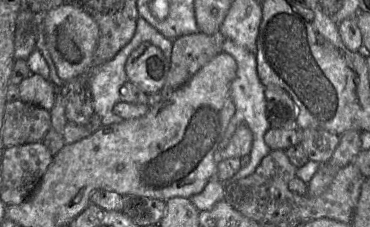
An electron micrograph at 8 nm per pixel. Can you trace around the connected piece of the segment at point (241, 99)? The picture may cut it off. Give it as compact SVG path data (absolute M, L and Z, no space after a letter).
M225 38L224 42L222 43L222 50L224 52L227 52L230 54L234 60L236 61L237 65L237 72L235 78L232 80L231 85L230 85L230 92L231 92L231 97L235 105L235 113L230 119L227 129L225 131L225 134L222 138L222 141L220 142L217 150L216 150L216 156L219 156L219 161L220 159L220 153L221 151L228 145L232 135L234 134L236 128L240 124L246 124L249 129L252 132L253 135L253 141L252 141L252 147L251 151L249 153L250 156L250 161L249 163L242 167L230 180L238 180L245 178L249 175L251 175L257 168L257 166L260 164L261 160L271 151L271 149L268 147L268 145L264 141L264 134L270 129L270 124L266 116L266 100L265 100L265 86L262 84L262 82L259 79L259 76L257 74L257 63L256 63L256 57L255 54L248 49L236 44L230 39Z

